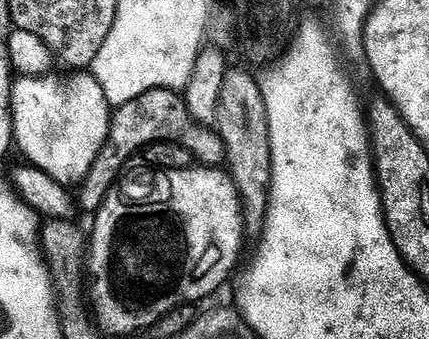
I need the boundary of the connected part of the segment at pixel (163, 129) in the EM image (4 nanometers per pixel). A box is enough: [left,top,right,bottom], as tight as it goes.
[83,91,226,211]

